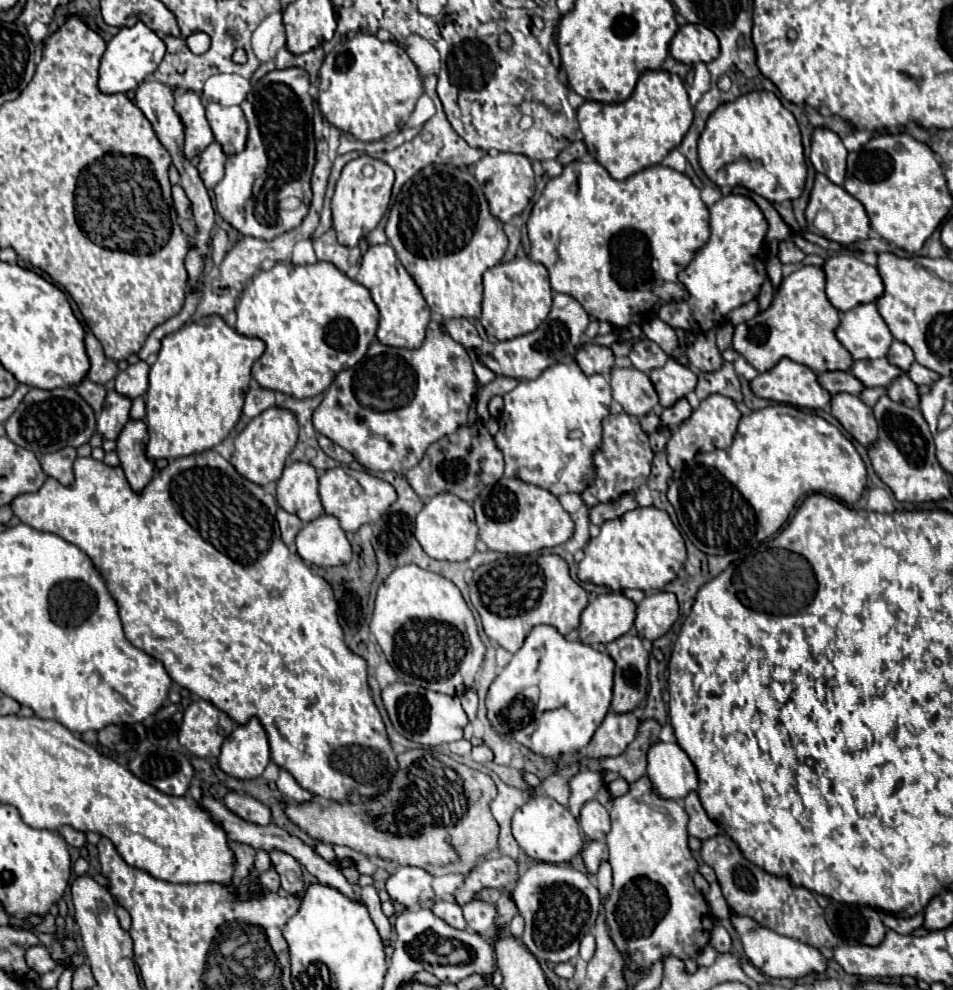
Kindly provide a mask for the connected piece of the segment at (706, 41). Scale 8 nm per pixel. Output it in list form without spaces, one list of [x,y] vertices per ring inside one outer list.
[[[683,25],[675,33],[669,55],[675,61],[695,65],[695,63],[709,63],[719,55],[719,41],[713,31],[709,31],[705,25]]]

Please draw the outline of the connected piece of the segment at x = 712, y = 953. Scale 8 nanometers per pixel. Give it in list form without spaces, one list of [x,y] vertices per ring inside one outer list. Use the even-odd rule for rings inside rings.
[[[710,945],[704,947],[703,950],[697,957],[696,961],[699,966],[709,966],[715,962],[719,953],[713,949]]]

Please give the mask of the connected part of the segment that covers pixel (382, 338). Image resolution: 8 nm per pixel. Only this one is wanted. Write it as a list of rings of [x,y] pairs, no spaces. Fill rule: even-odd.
[[[375,245],[369,247],[367,253],[363,255],[361,269],[357,273],[357,283],[369,289],[381,317],[379,317],[379,329],[377,329],[377,339],[383,345],[389,347],[405,347],[405,349],[419,349],[427,325],[431,321],[431,309],[425,303],[417,283],[413,277],[405,271],[405,267],[399,263],[395,251],[391,245]]]

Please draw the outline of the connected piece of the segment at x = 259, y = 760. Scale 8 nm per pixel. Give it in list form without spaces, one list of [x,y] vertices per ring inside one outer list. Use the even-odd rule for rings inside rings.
[[[257,719],[237,725],[223,741],[219,767],[223,773],[237,779],[255,779],[269,763],[267,733]]]

